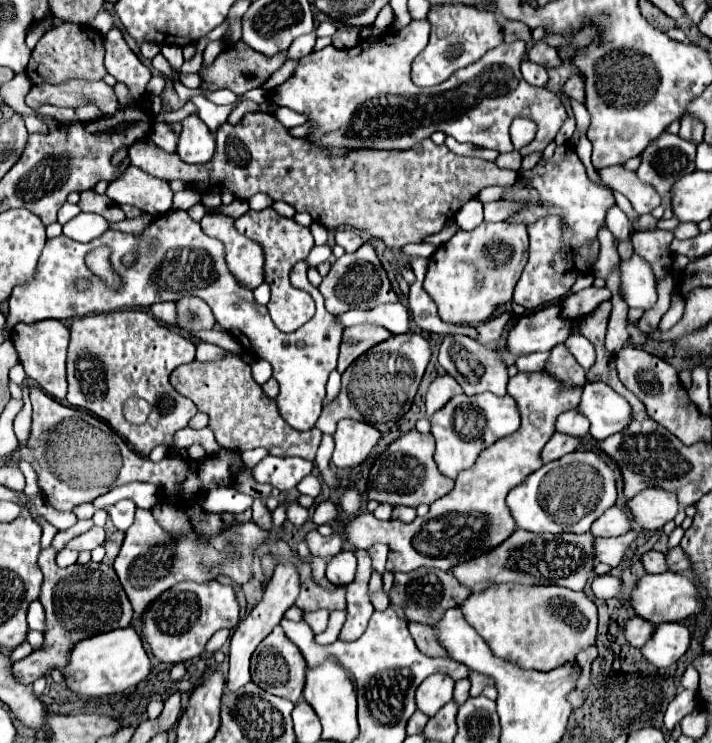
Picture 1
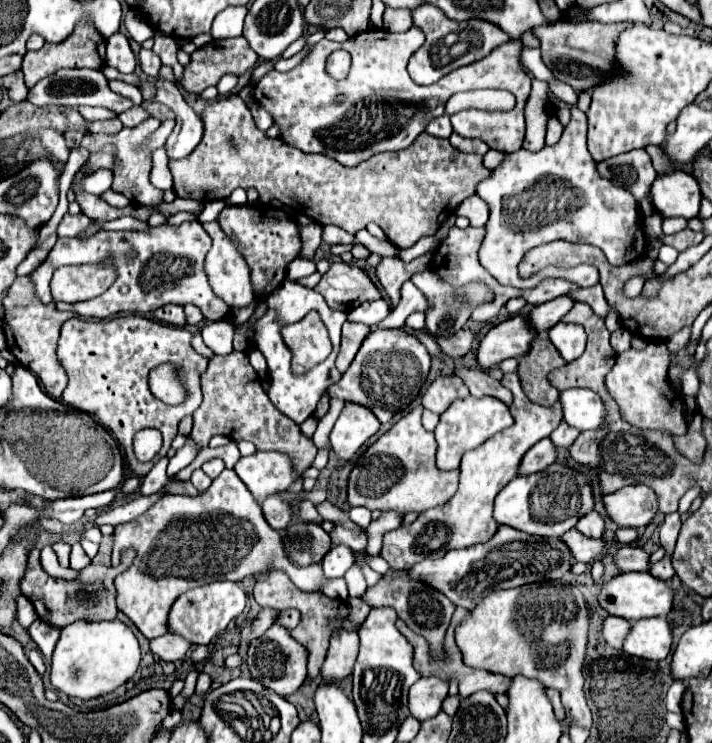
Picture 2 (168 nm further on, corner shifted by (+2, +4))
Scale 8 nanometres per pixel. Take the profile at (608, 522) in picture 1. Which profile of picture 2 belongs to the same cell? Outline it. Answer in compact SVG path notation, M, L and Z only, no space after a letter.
M588 512L578 520L576 530L588 538L600 538L604 532L604 516L598 512Z

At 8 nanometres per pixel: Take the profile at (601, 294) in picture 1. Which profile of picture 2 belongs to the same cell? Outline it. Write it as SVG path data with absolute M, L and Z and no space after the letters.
M558 296L550 302L544 302L540 306L534 306L528 314L526 320L530 324L530 328L534 328L534 332L546 332L550 330L556 322L560 322L560 318L572 308L574 300L568 296Z

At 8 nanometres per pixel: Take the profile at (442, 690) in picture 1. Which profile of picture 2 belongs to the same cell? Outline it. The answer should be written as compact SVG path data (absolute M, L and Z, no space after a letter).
M436 676L420 678L410 686L408 692L408 708L416 720L428 720L440 712L444 698L448 696L448 684L438 680Z

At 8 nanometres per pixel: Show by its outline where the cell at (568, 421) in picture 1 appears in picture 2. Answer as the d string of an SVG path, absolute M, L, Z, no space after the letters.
M562 422L562 424L550 434L550 440L554 442L556 448L570 448L578 434L580 434L580 432L578 432L576 428L570 428L566 422Z

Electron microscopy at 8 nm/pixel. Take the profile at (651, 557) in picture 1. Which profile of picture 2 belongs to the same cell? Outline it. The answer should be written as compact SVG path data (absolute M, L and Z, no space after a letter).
M620 546L618 550L612 552L614 556L614 564L622 570L622 572L646 572L650 570L650 562L648 562L648 554L640 548L640 546Z

